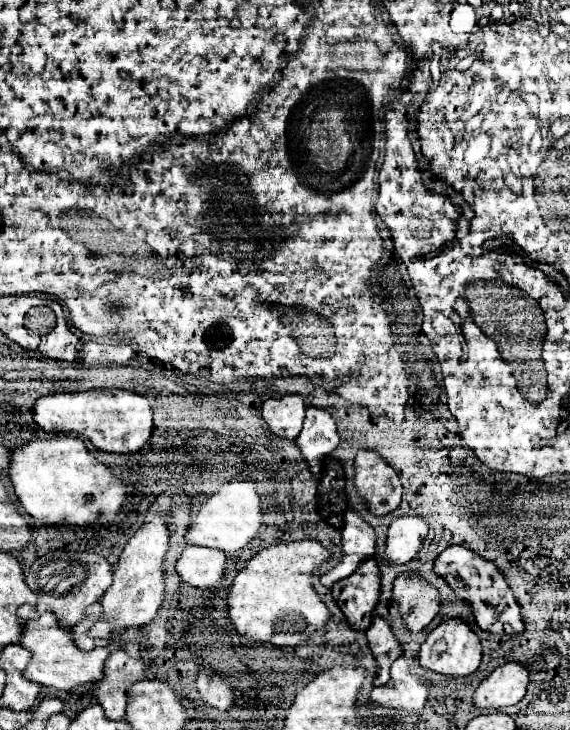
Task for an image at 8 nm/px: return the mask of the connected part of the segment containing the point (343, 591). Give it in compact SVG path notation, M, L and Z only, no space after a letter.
M365 559L357 571L331 587L333 599L343 609L347 621L365 631L373 619L381 595L381 573L377 559Z

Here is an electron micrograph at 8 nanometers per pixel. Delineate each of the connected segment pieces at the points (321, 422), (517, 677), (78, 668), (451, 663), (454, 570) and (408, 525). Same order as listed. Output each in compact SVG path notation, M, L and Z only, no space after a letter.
M307 407L303 431L295 439L309 467L319 465L339 445L339 431L333 415L321 407Z
M509 661L481 681L473 695L473 703L483 711L495 711L499 707L515 705L525 697L529 683L531 669L525 663Z
M43 613L39 619L27 621L25 623L25 639L21 641L21 645L27 651L31 651L31 655L33 655L31 663L23 671L25 679L41 683L45 687L65 689L65 691L69 691L73 687L83 687L89 683L99 683L103 679L105 659L115 651L115 643L105 645L105 647L95 647L91 651L79 649L73 641L71 629L63 627L53 613Z
M447 619L443 623L439 623L429 635L427 641L421 645L419 651L419 663L425 669L443 673L443 675L453 675L453 677L463 677L463 675L471 675L481 661L481 643L479 637L471 631L469 623L465 619Z
M449 545L435 559L435 573L447 579L447 583L455 589L455 595L473 605L473 615L477 625L483 631L489 631L499 637L517 637L525 633L525 621L521 619L521 605L513 597L513 591L505 579L505 575L497 569L497 565L489 559L483 559L471 549L463 545Z
M401 515L397 517L387 531L387 549L385 559L391 563L411 561L423 545L429 527L421 515Z

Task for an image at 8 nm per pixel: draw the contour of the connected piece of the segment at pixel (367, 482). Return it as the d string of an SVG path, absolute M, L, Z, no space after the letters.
M361 449L355 457L355 485L371 513L387 515L401 503L401 481L385 459L371 449Z

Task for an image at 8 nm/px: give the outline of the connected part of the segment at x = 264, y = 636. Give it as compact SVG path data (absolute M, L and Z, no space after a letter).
M311 539L289 545L279 543L261 549L247 563L247 567L243 567L237 573L229 589L227 605L237 631L251 637L253 641L273 643L281 647L299 645L305 639L309 639L319 627L323 627L331 619L327 605L319 599L319 595L311 585L313 571L329 561L331 561L331 551L319 541Z

